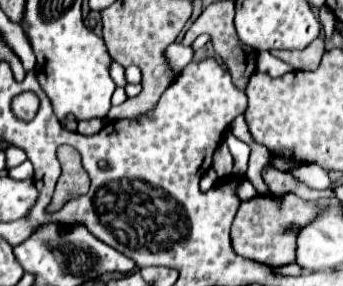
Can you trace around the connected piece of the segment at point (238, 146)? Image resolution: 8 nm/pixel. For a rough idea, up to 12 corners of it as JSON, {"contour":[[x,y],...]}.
{"contour":[[232,132],[224,142],[234,156],[234,176],[242,176],[248,166],[250,148]]}

